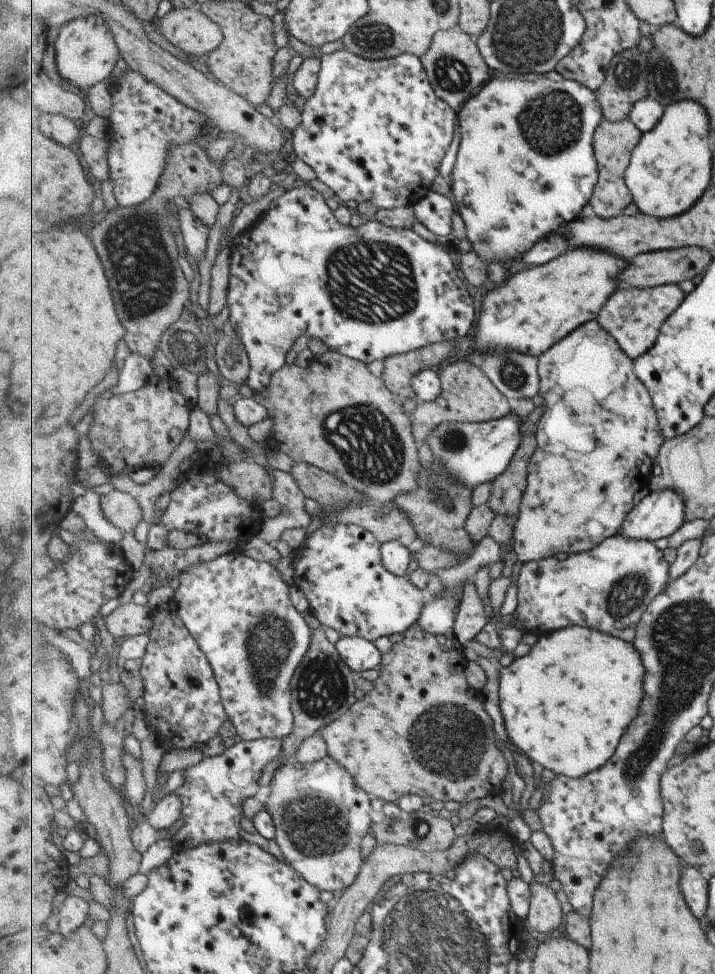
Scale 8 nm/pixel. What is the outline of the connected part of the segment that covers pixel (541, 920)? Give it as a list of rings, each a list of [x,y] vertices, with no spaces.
[[[531,883],[532,898],[529,916],[525,922],[525,932],[537,931],[548,933],[561,926],[563,910],[557,898],[557,890],[550,888],[549,884]]]

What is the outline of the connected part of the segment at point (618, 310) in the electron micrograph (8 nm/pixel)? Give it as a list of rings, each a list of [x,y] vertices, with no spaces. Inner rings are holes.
[[[669,284],[659,287],[648,287],[645,289],[621,286],[620,290],[613,292],[608,304],[601,308],[597,322],[609,332],[621,349],[633,360],[645,355],[657,343],[657,336],[660,336],[660,329],[664,327],[665,320],[668,320],[677,308],[684,304],[687,294],[681,290],[679,284]],[[631,308],[629,316],[623,316],[623,310]]]

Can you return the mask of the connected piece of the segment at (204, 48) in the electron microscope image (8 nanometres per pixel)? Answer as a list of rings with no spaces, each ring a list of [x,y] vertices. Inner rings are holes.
[[[200,6],[173,9],[160,21],[161,32],[176,47],[201,57],[216,50],[224,42],[224,32]]]

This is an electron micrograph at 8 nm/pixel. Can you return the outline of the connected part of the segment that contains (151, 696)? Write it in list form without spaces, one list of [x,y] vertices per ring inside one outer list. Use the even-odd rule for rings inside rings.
[[[173,606],[154,612],[154,620],[157,629],[141,667],[147,726],[158,734],[165,750],[206,745],[219,734],[219,728],[228,719],[216,673]]]

